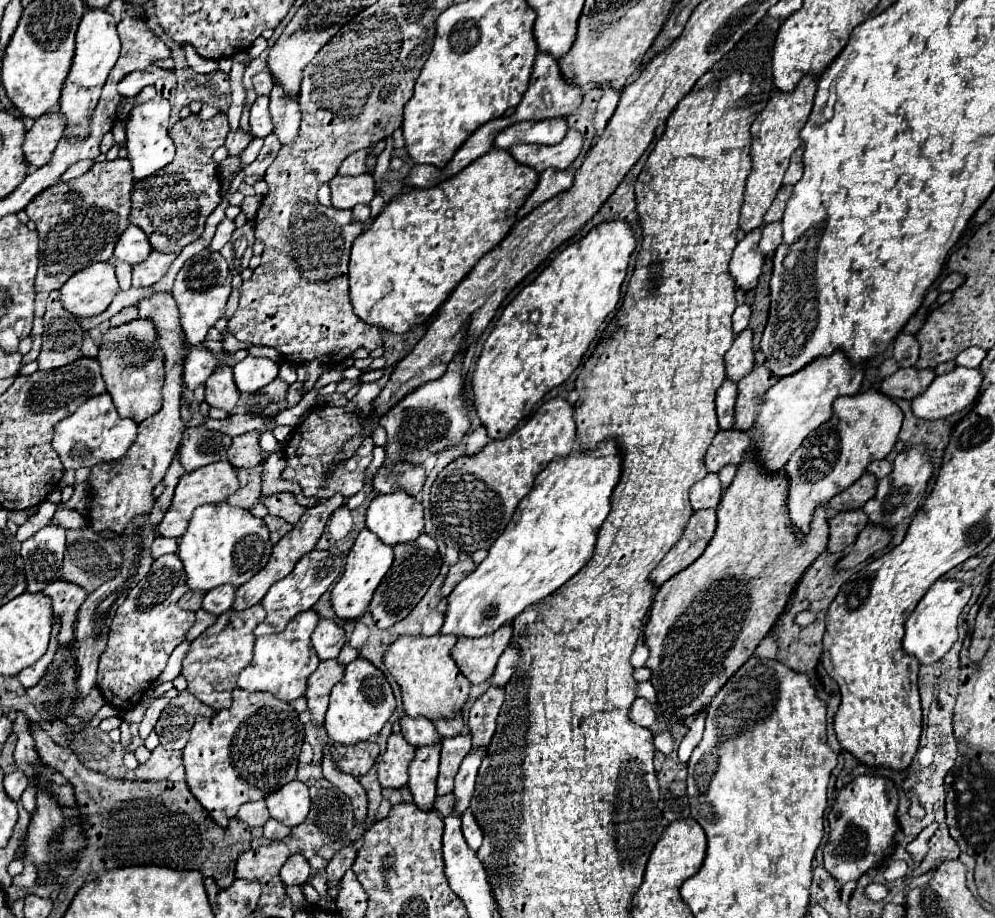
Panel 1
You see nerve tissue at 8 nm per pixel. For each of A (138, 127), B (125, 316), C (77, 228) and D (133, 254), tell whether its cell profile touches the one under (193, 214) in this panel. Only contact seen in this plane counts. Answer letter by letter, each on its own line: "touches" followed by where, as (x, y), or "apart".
A: touches (164, 165)
B: apart
C: touches (130, 202)
D: touches (144, 232)

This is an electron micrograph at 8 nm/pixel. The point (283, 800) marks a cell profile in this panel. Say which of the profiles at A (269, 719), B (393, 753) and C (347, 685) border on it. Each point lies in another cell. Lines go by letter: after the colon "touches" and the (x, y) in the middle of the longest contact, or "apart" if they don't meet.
A: touches (281, 788)
B: apart
C: apart

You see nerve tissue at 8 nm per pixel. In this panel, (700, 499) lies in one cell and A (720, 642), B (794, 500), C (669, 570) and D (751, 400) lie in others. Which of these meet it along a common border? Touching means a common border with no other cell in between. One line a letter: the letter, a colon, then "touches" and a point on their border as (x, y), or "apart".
A: touches (720, 500)
B: apart
C: touches (705, 509)
D: apart

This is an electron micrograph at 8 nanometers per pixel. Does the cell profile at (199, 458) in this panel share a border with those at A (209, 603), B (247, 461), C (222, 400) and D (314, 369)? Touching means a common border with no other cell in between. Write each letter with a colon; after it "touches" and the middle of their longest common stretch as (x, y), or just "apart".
A: apart
B: touches (228, 449)
C: apart
D: apart

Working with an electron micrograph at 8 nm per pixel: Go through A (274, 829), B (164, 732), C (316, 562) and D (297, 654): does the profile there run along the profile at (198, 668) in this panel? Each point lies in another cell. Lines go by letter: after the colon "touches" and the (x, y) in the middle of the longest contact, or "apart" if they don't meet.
A: apart
B: touches (199, 699)
C: touches (260, 621)
D: touches (249, 662)

